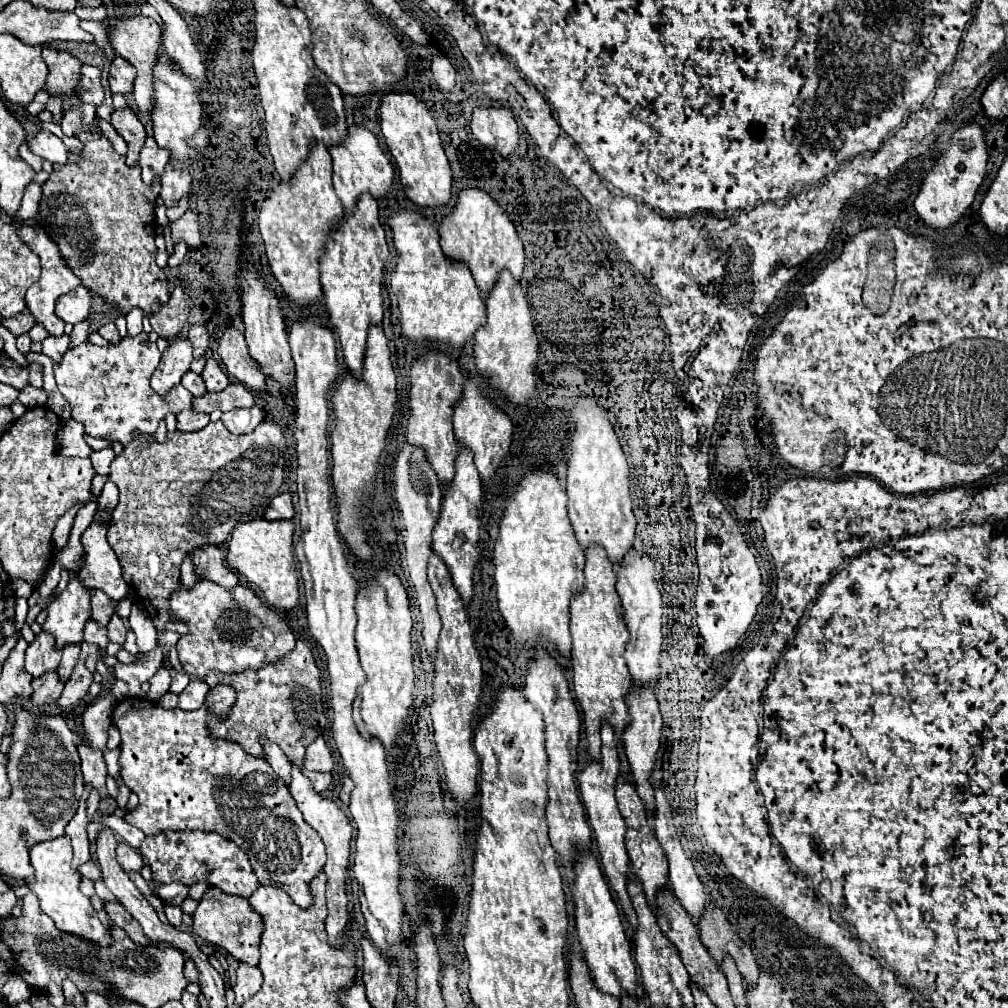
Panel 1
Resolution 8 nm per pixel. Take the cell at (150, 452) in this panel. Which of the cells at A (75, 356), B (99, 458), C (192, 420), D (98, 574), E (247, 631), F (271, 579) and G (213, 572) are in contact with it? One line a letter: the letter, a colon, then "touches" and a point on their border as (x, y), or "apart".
A: touches (134, 441)
B: touches (110, 465)
C: touches (193, 431)
D: touches (117, 557)
E: touches (168, 602)
F: touches (253, 519)
G: touches (204, 545)

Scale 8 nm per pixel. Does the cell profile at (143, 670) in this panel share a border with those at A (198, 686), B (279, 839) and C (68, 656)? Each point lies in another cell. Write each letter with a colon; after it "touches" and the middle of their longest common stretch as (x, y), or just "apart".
A: apart
B: touches (138, 697)
C: apart

